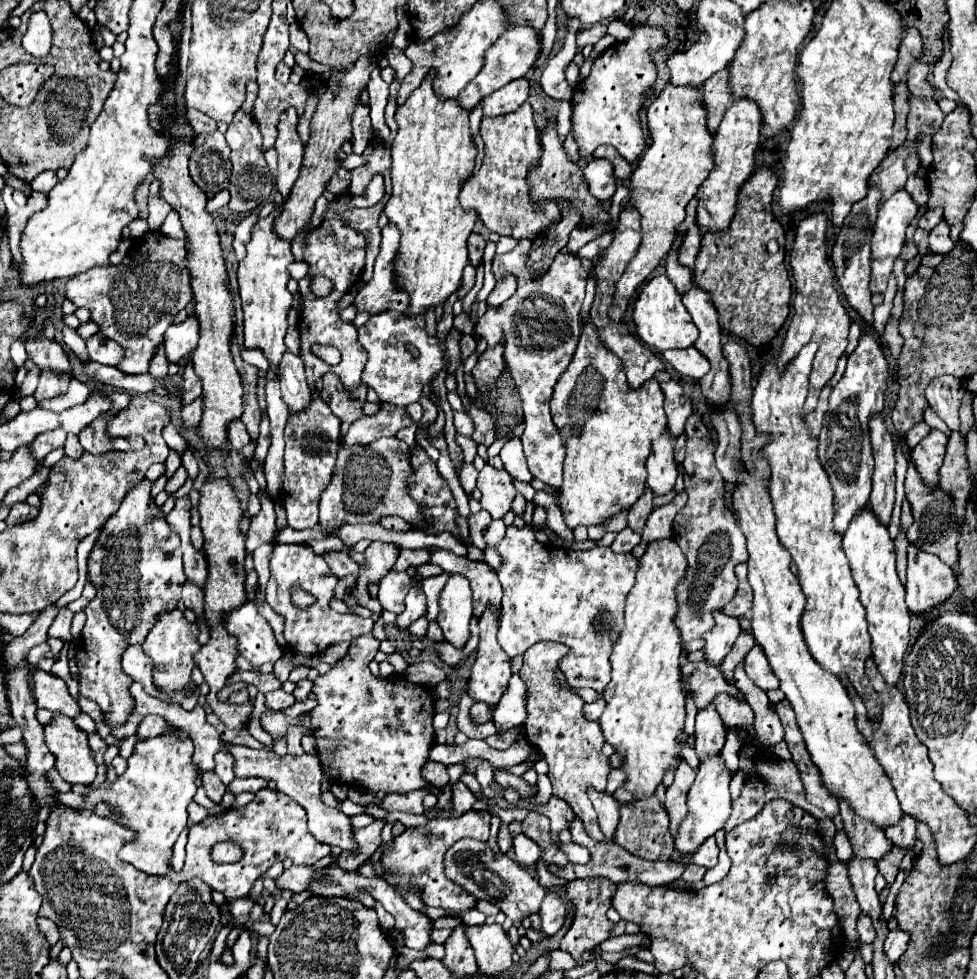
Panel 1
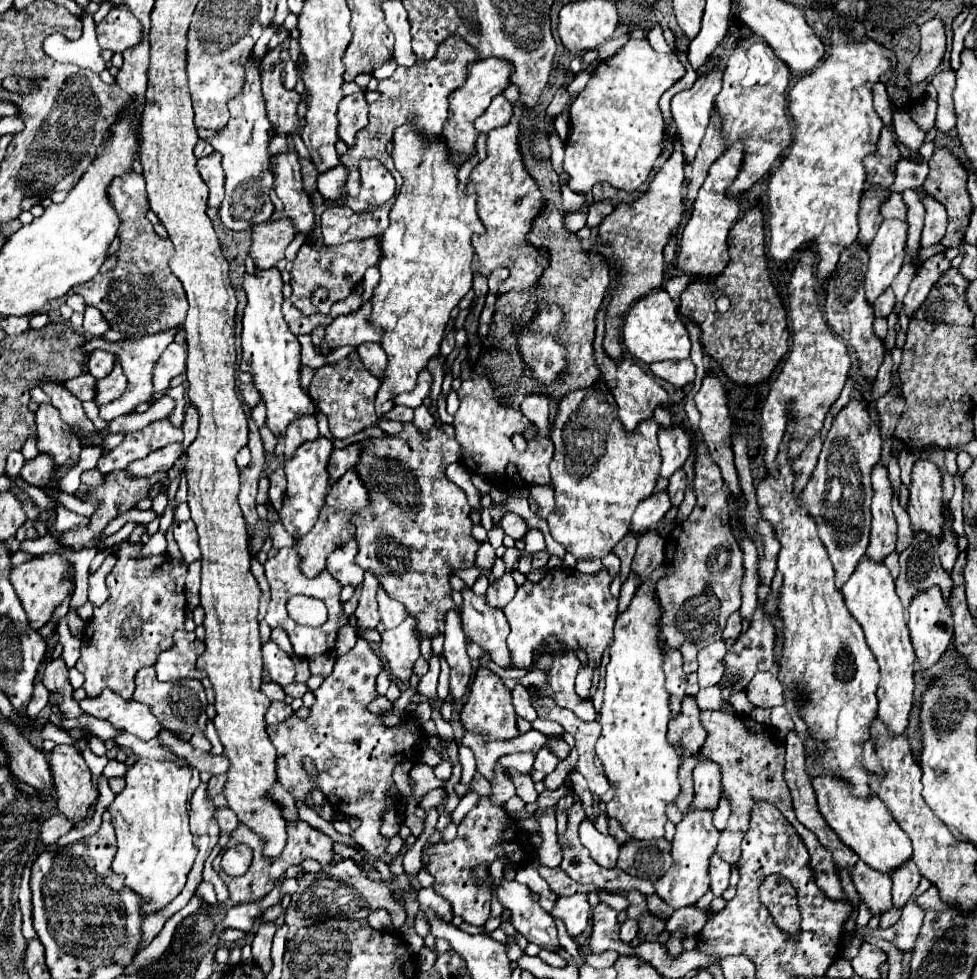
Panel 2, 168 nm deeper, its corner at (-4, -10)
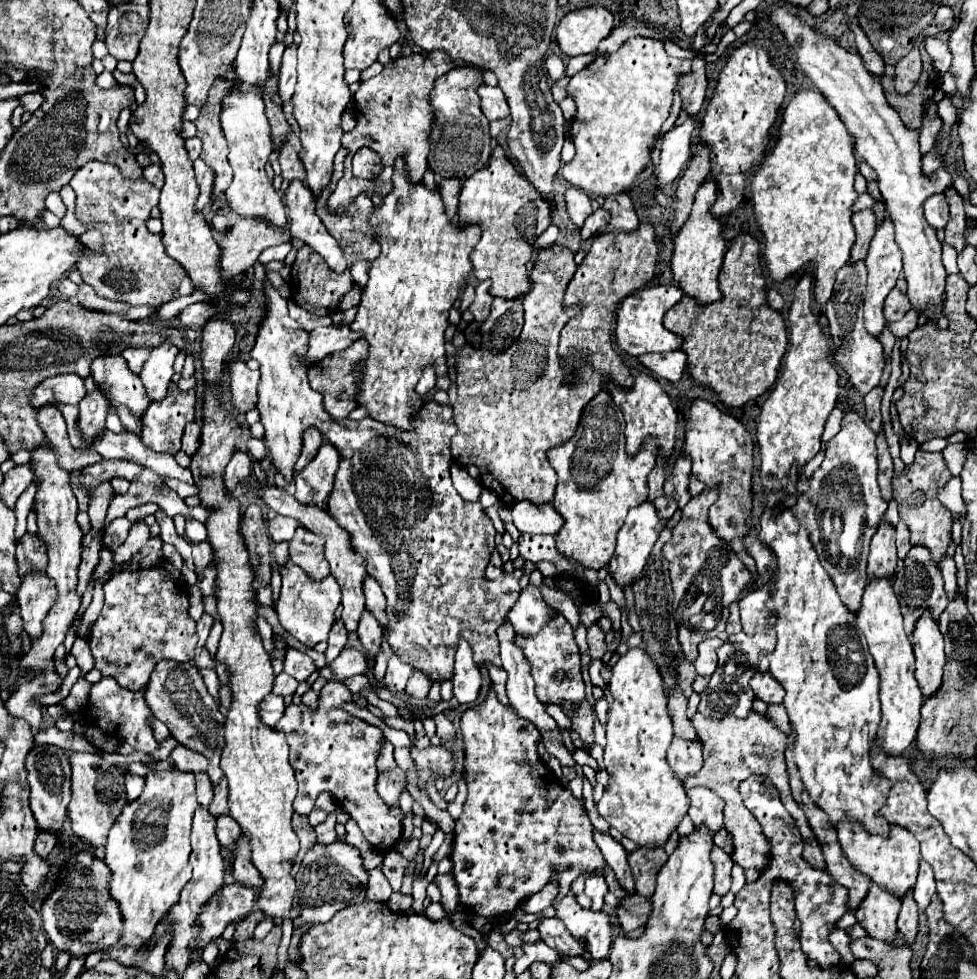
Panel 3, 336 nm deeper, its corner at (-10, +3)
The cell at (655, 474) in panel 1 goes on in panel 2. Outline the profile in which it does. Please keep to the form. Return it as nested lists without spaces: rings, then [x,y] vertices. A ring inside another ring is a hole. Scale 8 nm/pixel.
[[[668,489],[650,495],[634,511],[634,515],[632,515],[632,531],[634,533],[644,533],[644,531],[656,527],[656,523],[668,513],[670,507],[672,507],[672,503],[670,503]]]

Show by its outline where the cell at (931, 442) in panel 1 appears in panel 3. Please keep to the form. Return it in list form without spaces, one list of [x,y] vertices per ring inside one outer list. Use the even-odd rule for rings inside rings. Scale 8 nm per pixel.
[[[916,452],[916,460],[912,466],[906,466],[900,476],[892,478],[894,500],[898,502],[900,520],[910,530],[910,544],[924,546],[930,550],[934,564],[940,564],[946,556],[946,548],[950,544],[950,530],[952,530],[952,514],[942,506],[938,500],[938,490],[950,480],[950,472],[940,452]]]

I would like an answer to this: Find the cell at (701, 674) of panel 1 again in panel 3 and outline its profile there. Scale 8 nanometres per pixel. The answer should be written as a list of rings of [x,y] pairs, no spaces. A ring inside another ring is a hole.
[[[674,736],[668,748],[668,764],[674,776],[684,782],[688,774],[696,774],[702,768],[702,744]]]

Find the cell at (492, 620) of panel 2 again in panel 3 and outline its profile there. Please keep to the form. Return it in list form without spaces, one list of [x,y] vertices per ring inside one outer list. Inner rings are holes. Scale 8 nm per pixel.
[[[506,620],[500,628],[498,628],[498,640],[500,640],[500,656],[502,656],[502,666],[504,670],[508,672],[508,682],[506,682],[506,694],[510,698],[510,706],[516,710],[516,714],[528,722],[532,722],[540,734],[542,734],[542,742],[544,742],[544,748],[562,762],[562,766],[574,766],[574,758],[572,754],[566,750],[564,742],[562,742],[562,734],[554,722],[554,718],[546,712],[544,704],[538,700],[536,696],[536,690],[534,690],[534,680],[530,678],[530,664],[526,664],[526,658],[522,654],[522,650],[514,644],[514,628],[510,626],[510,622]]]

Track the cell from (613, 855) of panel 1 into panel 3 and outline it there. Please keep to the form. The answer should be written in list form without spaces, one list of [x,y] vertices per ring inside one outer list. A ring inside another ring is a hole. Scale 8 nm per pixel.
[[[494,690],[480,706],[474,706],[462,714],[460,728],[464,736],[464,778],[468,784],[468,796],[464,802],[464,810],[456,820],[454,846],[450,854],[452,876],[460,892],[460,904],[470,914],[490,920],[508,920],[528,896],[540,892],[548,882],[556,880],[558,894],[552,902],[552,906],[556,908],[556,918],[564,922],[572,936],[586,938],[592,960],[604,960],[612,946],[610,916],[602,910],[584,910],[576,902],[576,896],[570,892],[570,884],[582,872],[602,870],[602,866],[606,864],[594,842],[594,828],[582,808],[582,800],[574,798],[572,792],[564,788],[540,760],[536,752],[536,746],[540,742],[538,730],[530,722],[518,718],[512,708],[500,704]],[[554,872],[558,874],[558,878],[552,876]]]

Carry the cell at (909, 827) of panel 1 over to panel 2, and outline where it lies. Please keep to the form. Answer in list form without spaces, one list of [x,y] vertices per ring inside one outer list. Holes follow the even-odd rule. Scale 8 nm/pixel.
[[[914,859],[904,863],[904,867],[900,867],[900,871],[896,871],[896,875],[892,875],[892,881],[894,881],[892,903],[902,909],[906,905],[906,901],[910,899],[910,895],[914,893],[914,889],[918,887],[920,879],[922,877],[920,877],[920,871],[918,871]]]

